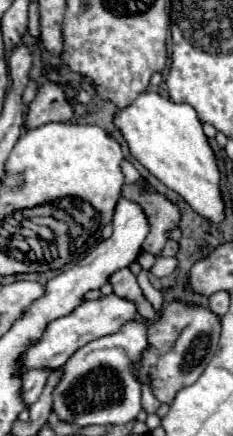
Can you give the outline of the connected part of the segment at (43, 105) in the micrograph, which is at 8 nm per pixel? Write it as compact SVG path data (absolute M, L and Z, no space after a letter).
M46 83L40 87L36 99L28 107L26 115L26 127L34 129L52 121L68 123L72 119L72 107L62 93L62 89L54 83Z

